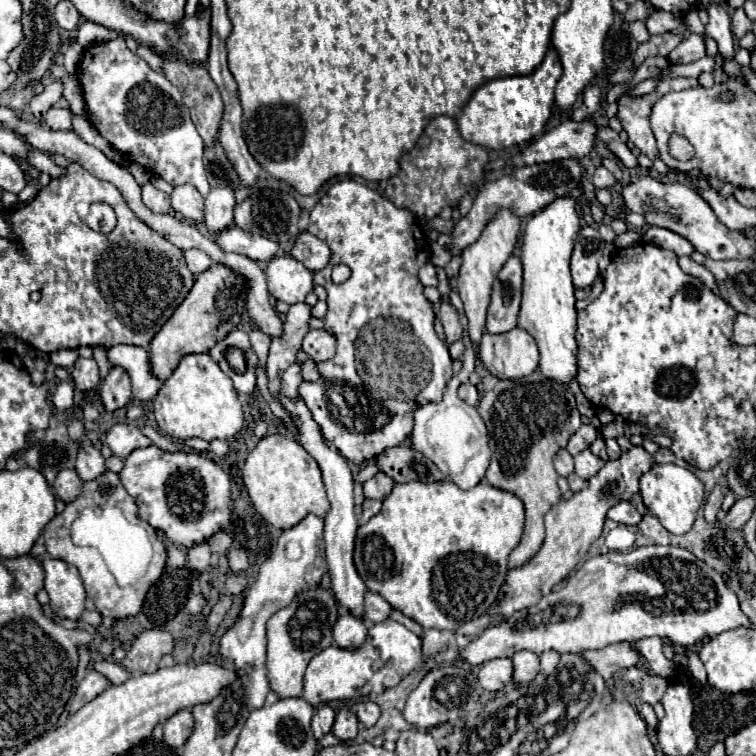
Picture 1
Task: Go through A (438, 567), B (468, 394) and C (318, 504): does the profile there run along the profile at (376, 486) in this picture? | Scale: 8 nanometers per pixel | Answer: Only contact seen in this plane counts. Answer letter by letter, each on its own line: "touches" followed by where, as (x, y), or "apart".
A: touches (389, 492)
B: apart
C: apart

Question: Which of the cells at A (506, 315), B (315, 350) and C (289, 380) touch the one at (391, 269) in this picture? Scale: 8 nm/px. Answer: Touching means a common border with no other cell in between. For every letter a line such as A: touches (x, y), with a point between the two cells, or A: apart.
A: apart
B: touches (335, 345)
C: touches (299, 386)

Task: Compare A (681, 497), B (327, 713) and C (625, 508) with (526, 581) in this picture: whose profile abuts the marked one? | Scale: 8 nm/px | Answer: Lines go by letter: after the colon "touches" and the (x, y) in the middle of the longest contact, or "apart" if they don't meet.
A: touches (641, 476)
B: apart
C: touches (615, 504)

